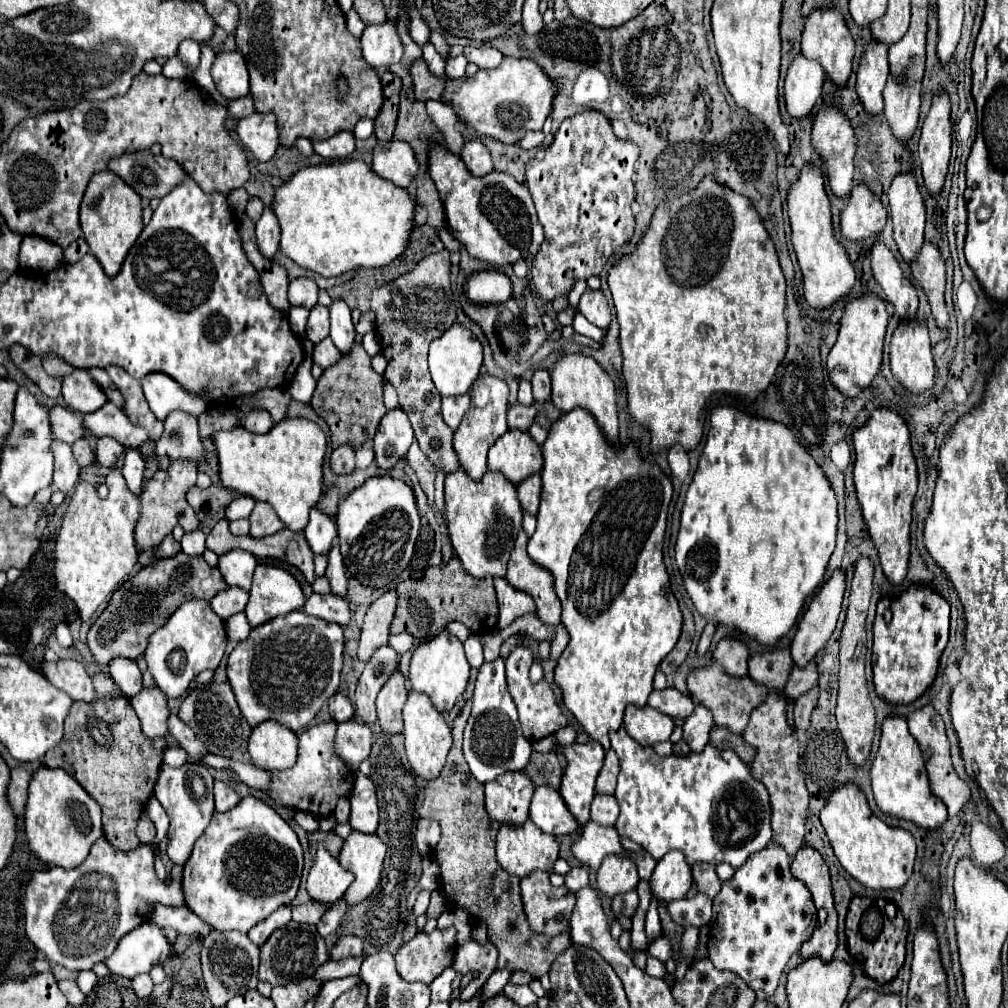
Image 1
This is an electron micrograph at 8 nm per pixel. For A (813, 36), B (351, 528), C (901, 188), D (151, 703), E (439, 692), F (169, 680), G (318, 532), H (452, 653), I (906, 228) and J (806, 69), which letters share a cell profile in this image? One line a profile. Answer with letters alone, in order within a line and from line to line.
A
B
C I
D
E H
F
G
J

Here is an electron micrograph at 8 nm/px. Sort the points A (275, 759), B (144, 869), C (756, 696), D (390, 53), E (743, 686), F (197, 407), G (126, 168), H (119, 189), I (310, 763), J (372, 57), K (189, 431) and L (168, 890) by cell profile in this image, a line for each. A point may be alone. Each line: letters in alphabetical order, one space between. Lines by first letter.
A
B L
C E
D J
F
G
H
I
K

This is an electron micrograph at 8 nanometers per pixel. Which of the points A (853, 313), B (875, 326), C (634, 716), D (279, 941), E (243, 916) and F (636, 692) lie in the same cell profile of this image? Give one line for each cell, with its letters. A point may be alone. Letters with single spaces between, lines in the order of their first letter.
A B
C
D
E
F

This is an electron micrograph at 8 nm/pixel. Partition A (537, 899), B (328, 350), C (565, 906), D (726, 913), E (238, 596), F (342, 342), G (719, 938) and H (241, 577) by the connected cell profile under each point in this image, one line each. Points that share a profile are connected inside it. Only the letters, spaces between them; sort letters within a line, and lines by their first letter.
A C
B
D G
E
F
H

